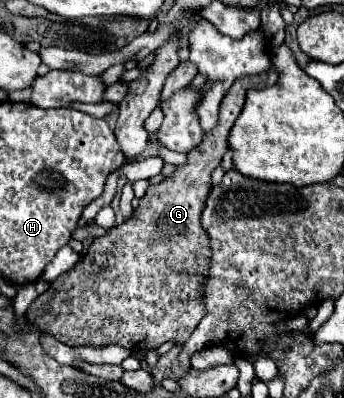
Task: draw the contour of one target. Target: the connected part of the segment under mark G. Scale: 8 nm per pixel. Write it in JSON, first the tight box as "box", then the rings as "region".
{"box":[27,67,277,351],"region":[[[271,67],[263,75],[239,77],[221,101],[219,125],[211,133],[205,133],[201,147],[187,155],[187,163],[177,165],[173,175],[167,177],[165,181],[147,187],[147,193],[139,201],[139,207],[133,209],[131,219],[109,229],[103,237],[93,239],[83,261],[79,261],[71,271],[59,275],[51,283],[51,287],[29,305],[27,319],[35,323],[41,331],[51,333],[55,339],[69,347],[121,345],[129,351],[141,351],[171,341],[183,345],[199,325],[201,315],[205,315],[205,309],[201,307],[199,301],[201,283],[205,281],[205,271],[209,269],[211,247],[209,237],[205,235],[205,231],[201,231],[201,207],[205,205],[205,195],[209,195],[211,173],[215,167],[219,167],[221,157],[227,151],[227,137],[243,109],[245,93],[249,89],[263,89],[275,83],[277,83],[275,67]]]}

